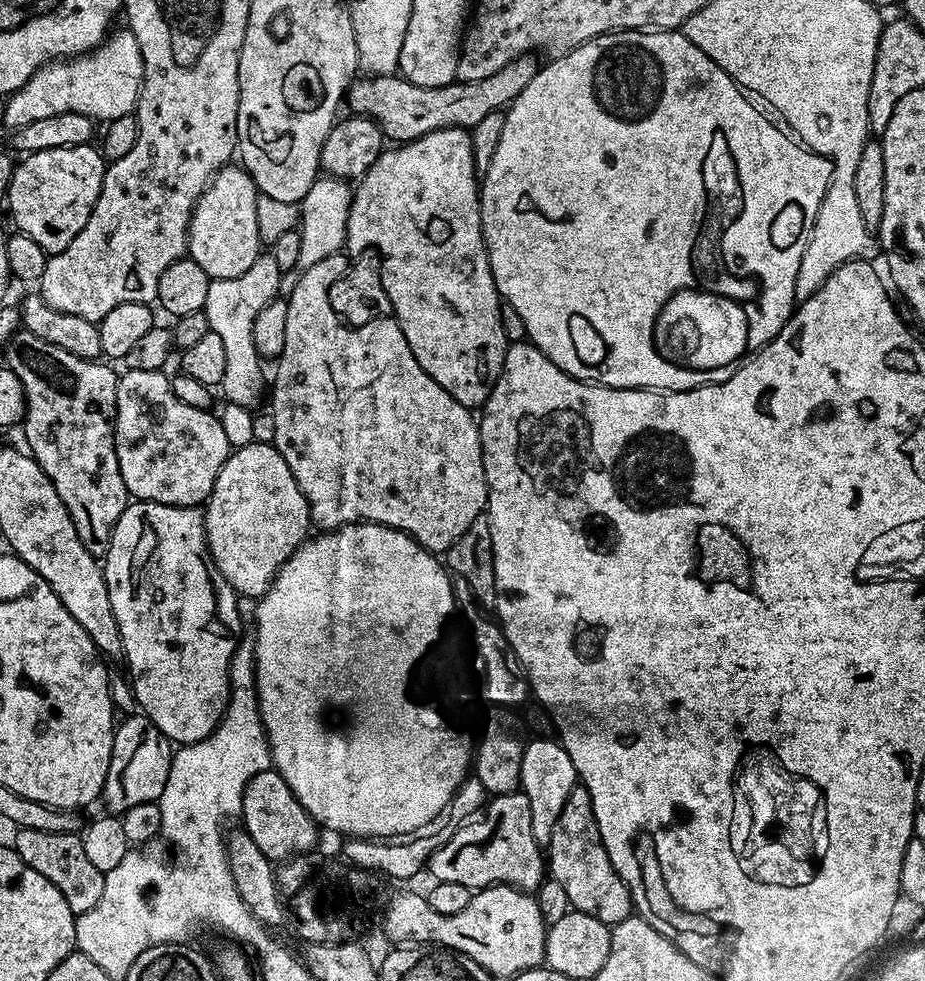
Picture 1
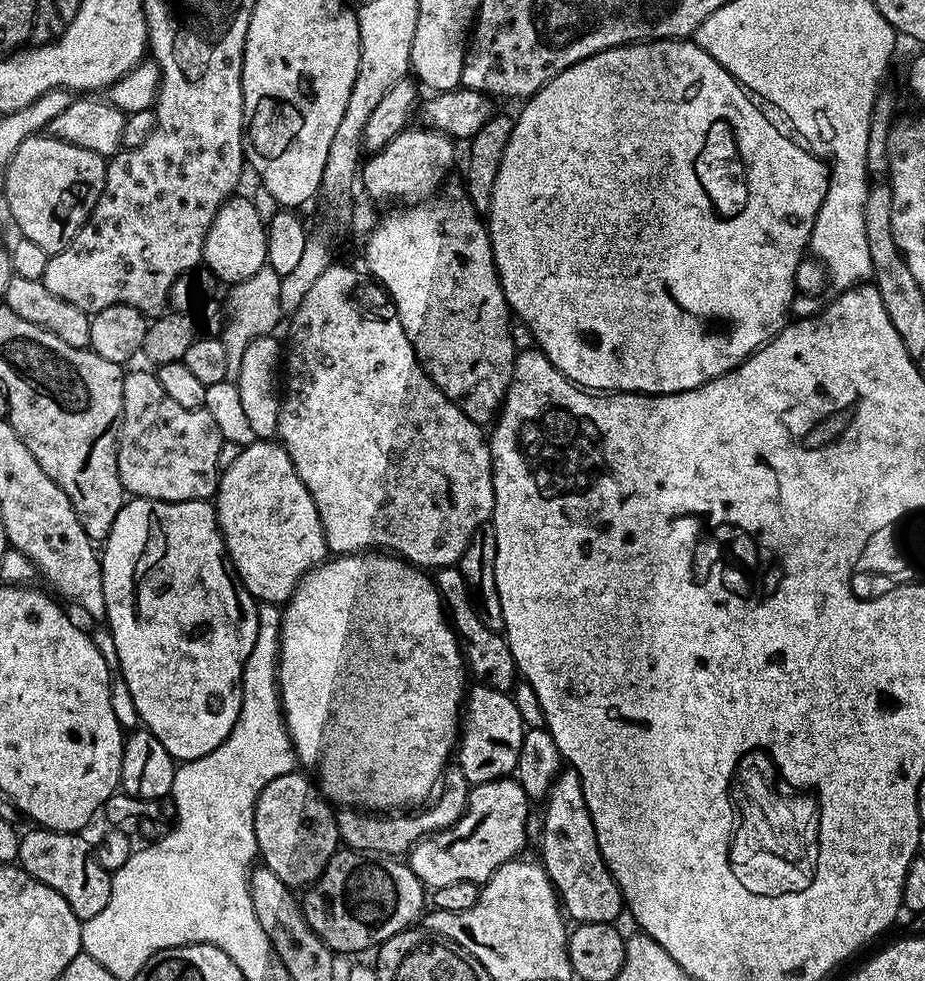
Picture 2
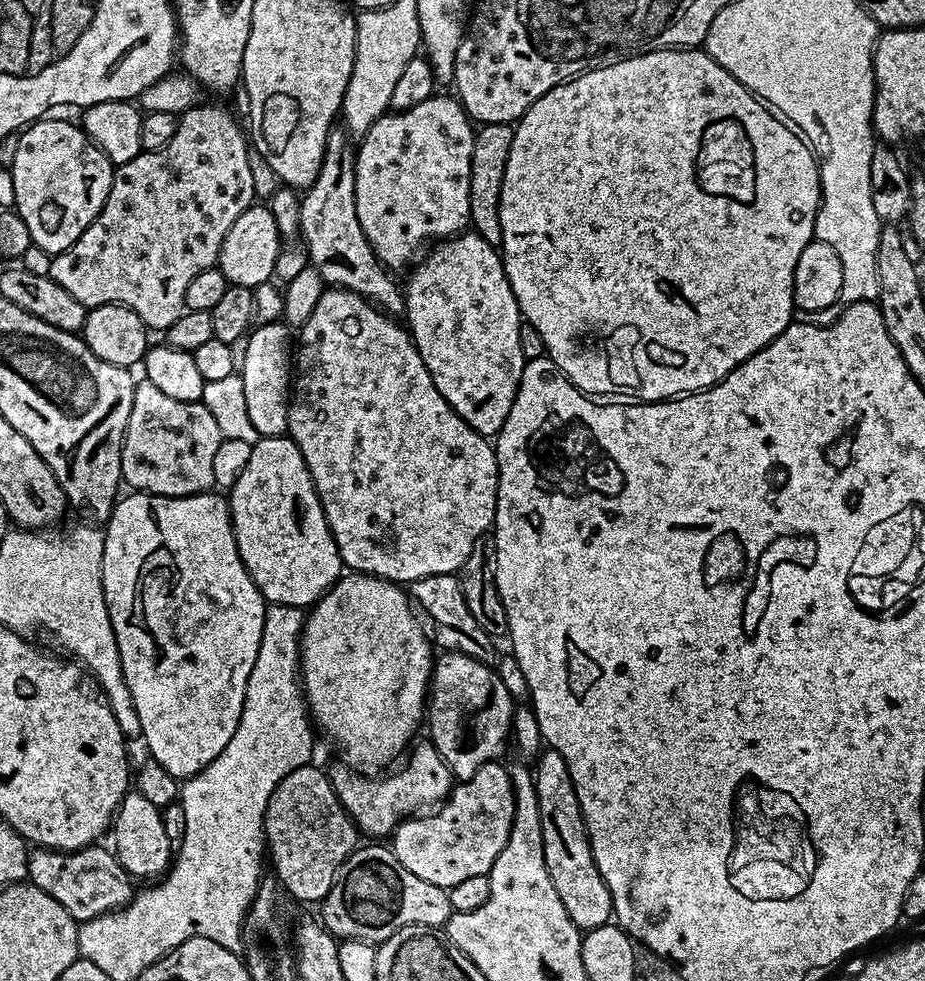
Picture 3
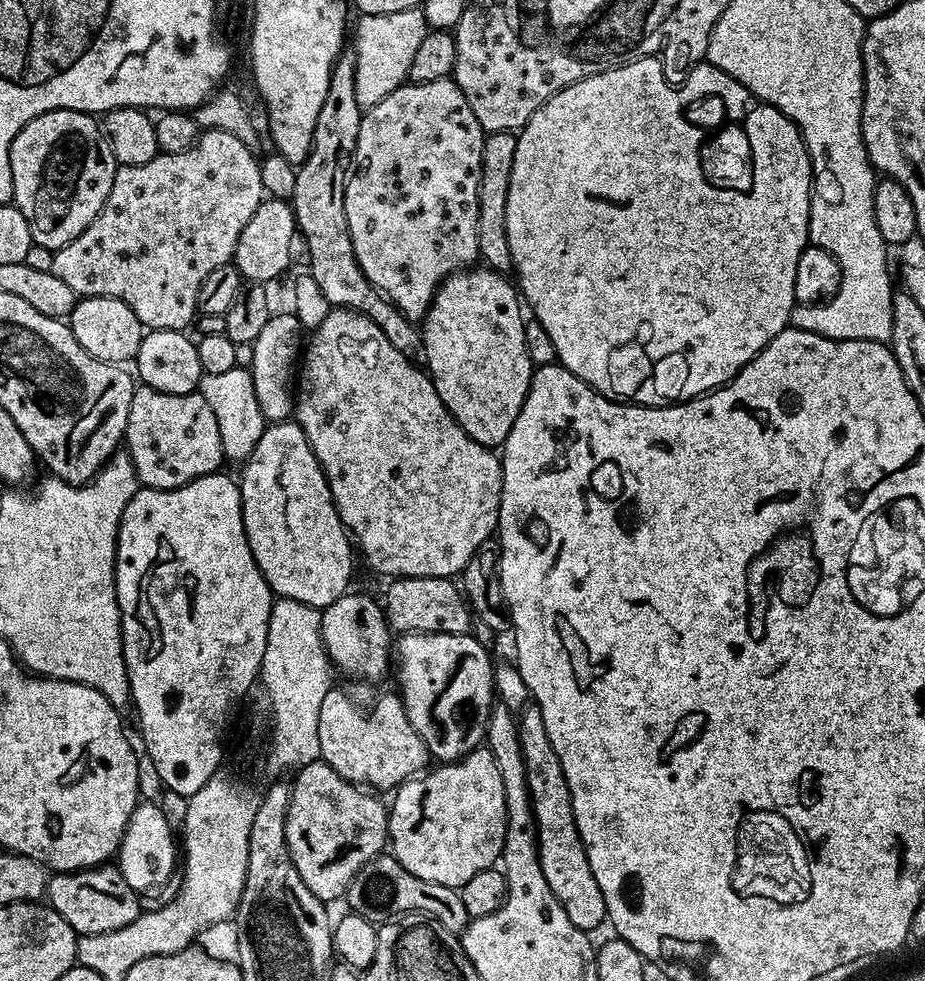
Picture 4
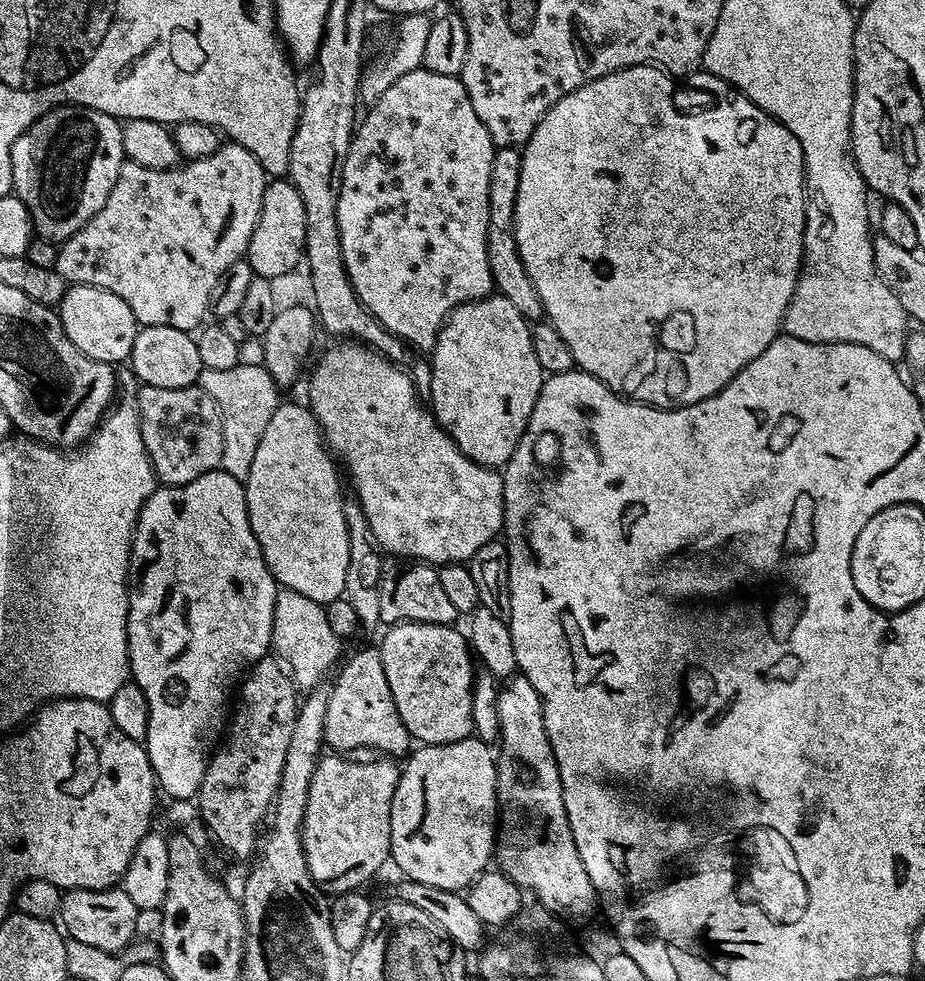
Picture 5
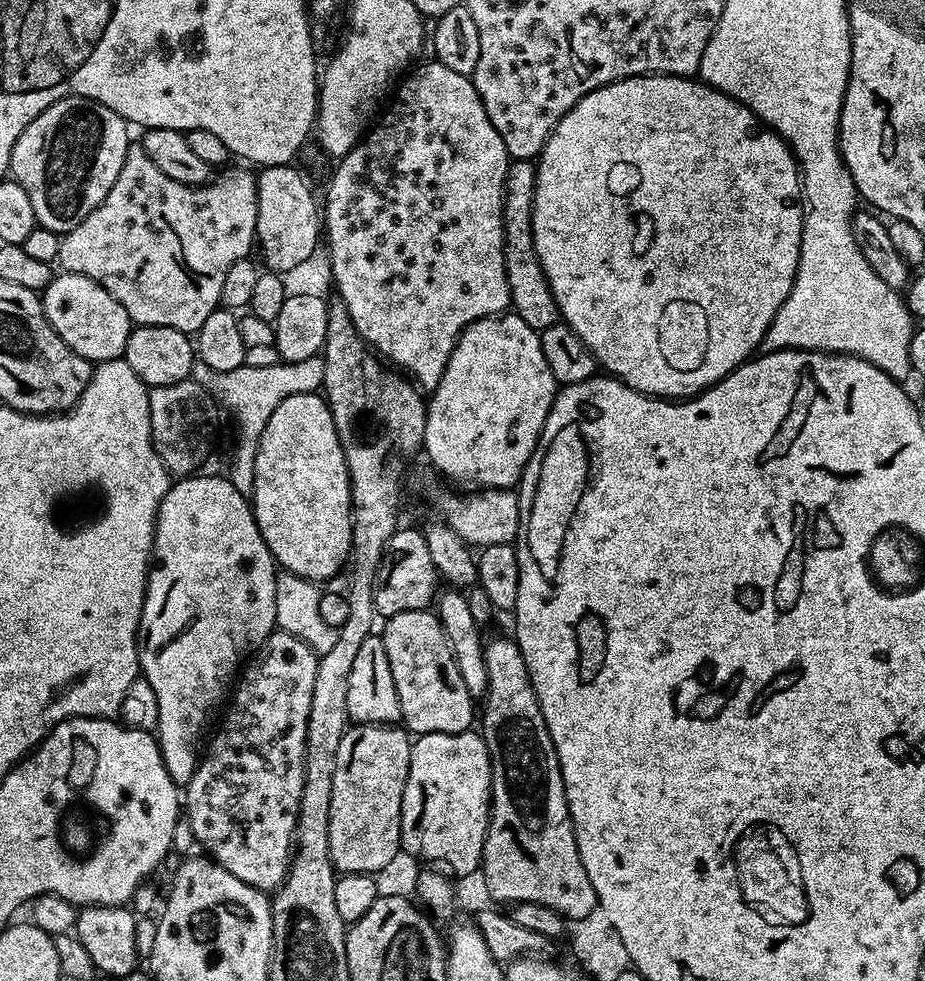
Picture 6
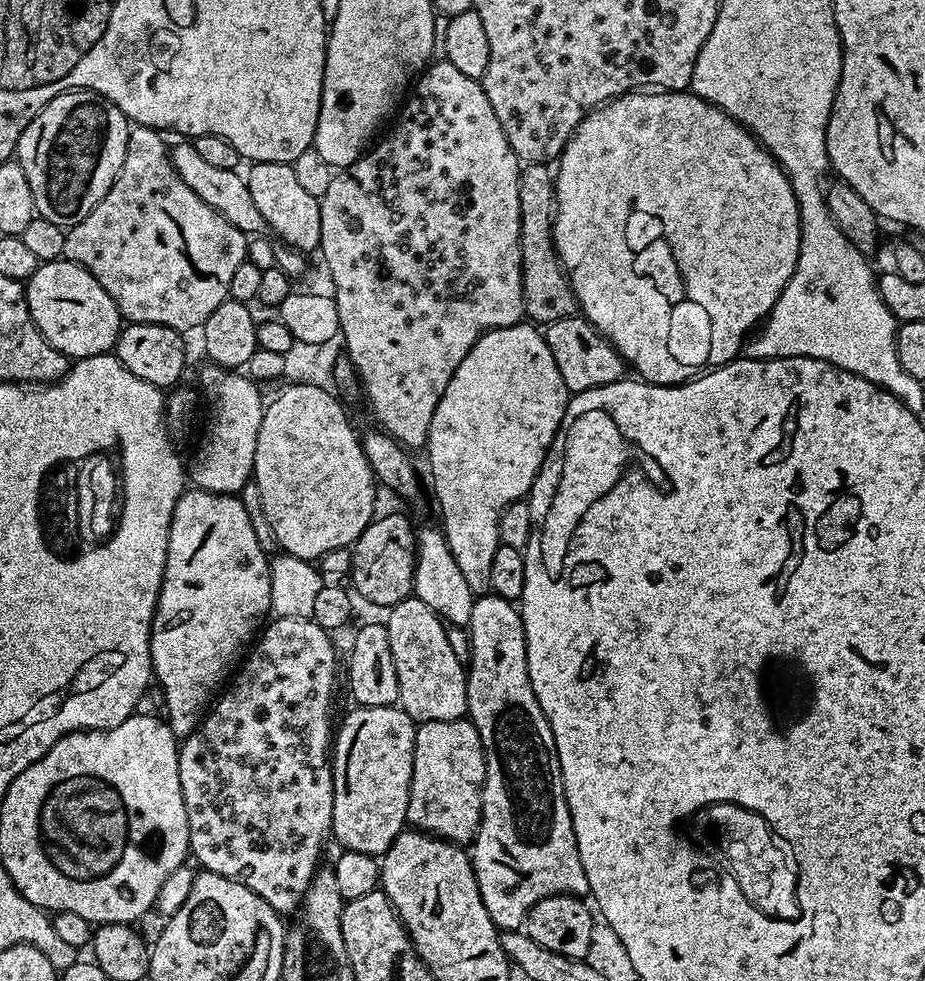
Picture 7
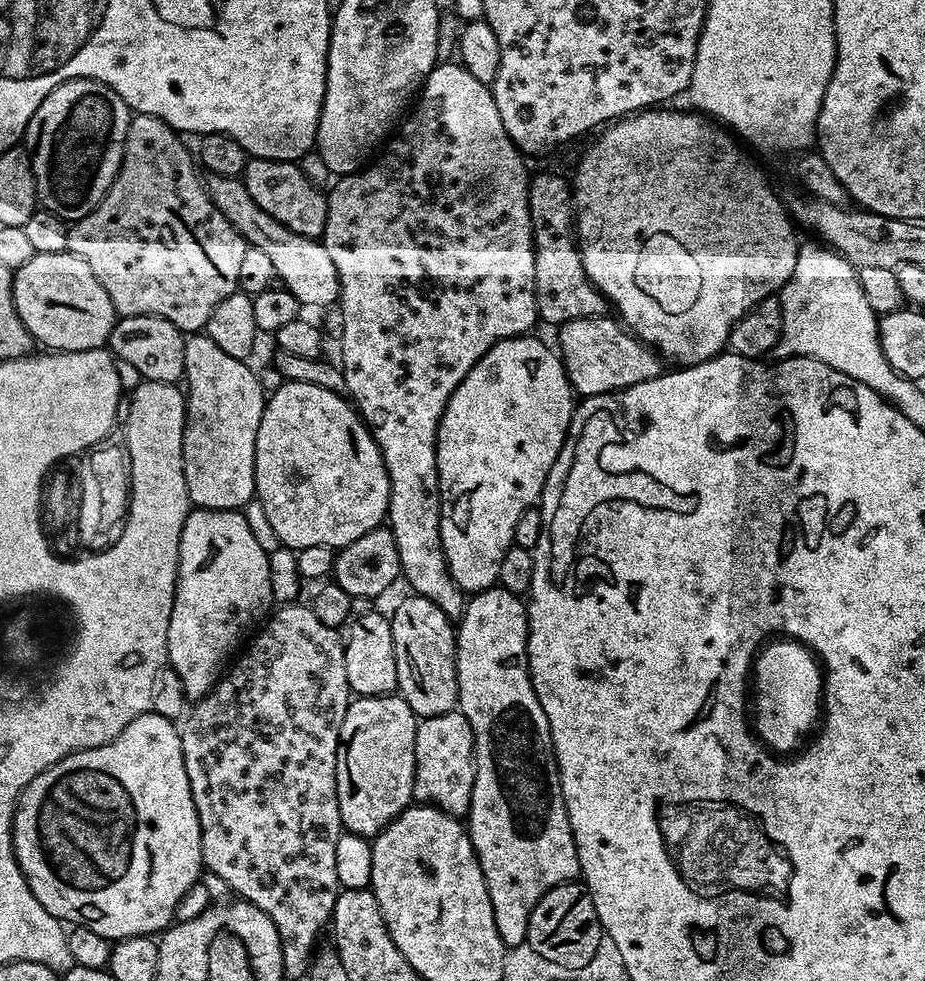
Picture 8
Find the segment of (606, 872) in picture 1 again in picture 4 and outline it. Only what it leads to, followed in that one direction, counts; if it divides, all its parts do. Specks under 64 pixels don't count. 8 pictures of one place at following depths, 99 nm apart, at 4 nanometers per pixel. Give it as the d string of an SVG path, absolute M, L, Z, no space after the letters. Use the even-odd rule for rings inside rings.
M529 706L519 713L518 723L522 762L526 766L526 786L530 790L532 812L536 815L542 874L546 874L546 882L550 882L550 890L554 890L558 902L562 902L562 910L566 910L570 922L588 933L606 919L608 911L574 822L570 786L566 786L566 774L562 774L562 762L558 762L558 754L554 754L554 746L550 746L550 734L546 734L546 726L542 722L542 710Z

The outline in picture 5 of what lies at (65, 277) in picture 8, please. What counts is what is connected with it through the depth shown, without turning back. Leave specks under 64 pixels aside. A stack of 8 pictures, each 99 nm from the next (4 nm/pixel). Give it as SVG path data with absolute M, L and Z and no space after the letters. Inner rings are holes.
M85 284L71 285L60 299L58 315L70 342L74 342L82 354L113 366L119 365L119 360L127 361L131 357L138 325L130 306L122 302L118 294Z

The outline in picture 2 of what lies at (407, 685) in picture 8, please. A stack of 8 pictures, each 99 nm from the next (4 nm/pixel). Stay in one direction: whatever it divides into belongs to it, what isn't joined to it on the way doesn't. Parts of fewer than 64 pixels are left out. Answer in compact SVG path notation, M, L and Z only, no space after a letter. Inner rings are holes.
M489 684L473 685L464 697L458 747L454 752L455 763L459 764L462 774L466 774L469 785L511 777L518 766L518 753L526 731L522 714L518 714L518 706L514 706L509 693L494 690Z

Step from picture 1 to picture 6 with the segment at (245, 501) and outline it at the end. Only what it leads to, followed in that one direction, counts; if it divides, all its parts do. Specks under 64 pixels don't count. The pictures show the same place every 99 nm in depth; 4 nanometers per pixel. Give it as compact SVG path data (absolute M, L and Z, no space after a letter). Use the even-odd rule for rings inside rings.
M298 393L279 402L257 446L250 503L272 559L283 571L323 582L338 575L340 567L349 563L352 551L352 483L332 411L328 409L328 401L323 395Z

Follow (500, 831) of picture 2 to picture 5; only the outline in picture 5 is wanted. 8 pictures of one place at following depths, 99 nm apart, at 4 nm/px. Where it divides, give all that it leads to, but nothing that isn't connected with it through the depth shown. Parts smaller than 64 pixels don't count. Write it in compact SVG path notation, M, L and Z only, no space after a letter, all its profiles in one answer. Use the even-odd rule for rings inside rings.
M469 738L450 742L449 744L425 744L417 747L417 752L403 761L398 778L398 786L394 790L394 802L390 806L390 853L391 863L397 864L405 873L407 879L414 882L422 882L426 886L438 886L438 890L450 890L451 892L463 893L468 885L480 877L481 872L493 863L494 853L498 848L498 805L496 802L496 756L490 749L489 741Z

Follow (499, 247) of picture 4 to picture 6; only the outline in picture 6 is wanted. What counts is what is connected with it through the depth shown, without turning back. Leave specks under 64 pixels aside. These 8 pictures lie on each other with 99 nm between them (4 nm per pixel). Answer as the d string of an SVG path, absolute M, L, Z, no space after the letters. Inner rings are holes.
M512 160L508 165L508 173L506 174L506 182L504 183L504 261L506 262L506 282L510 286L510 305L511 311L518 318L522 318L522 322L526 322L526 326L530 326L536 332L542 333L550 326L561 323L560 311L554 300L554 294L550 290L550 282L546 278L546 274L542 270L542 262L538 260L538 254L534 248L534 234L532 233L532 215L534 214L534 190L536 189L536 164L530 160Z

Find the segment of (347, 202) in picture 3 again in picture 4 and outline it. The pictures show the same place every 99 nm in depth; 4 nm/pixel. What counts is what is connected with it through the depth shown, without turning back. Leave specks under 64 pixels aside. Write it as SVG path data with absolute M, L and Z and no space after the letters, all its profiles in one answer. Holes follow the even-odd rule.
M345 46L340 56L332 64L330 90L326 90L326 102L314 126L312 148L303 164L296 168L292 209L296 215L296 226L302 237L302 244L308 247L308 260L312 263L310 273L322 294L332 306L353 308L366 318L373 320L390 338L397 350L409 358L420 358L424 354L424 343L420 328L398 310L387 296L371 284L354 258L354 246L350 242L350 230L346 222L346 202L344 201L344 181L352 163L352 151L358 142L358 126L362 109L354 94L356 50Z

